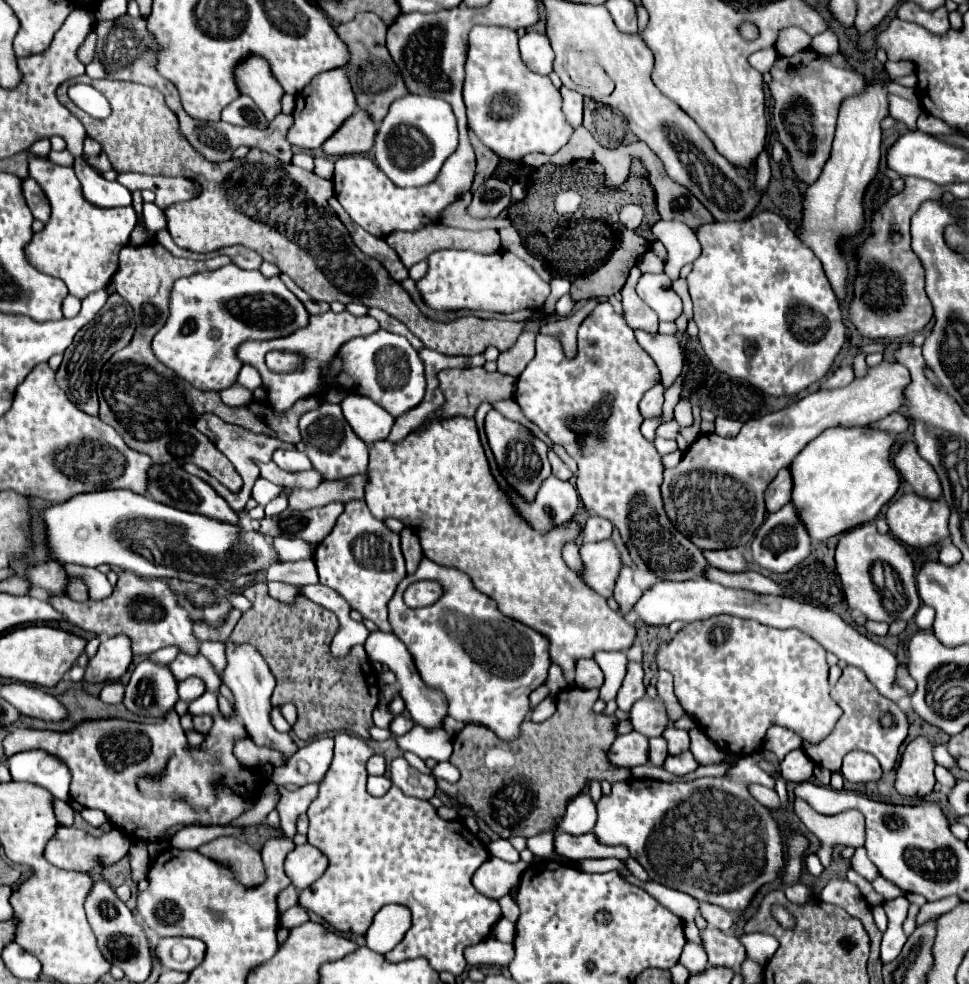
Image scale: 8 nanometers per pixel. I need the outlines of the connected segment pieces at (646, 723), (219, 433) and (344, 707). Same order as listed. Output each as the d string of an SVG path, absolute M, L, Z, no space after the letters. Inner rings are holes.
M660 698L638 700L630 710L630 720L632 720L634 730L644 732L644 736L648 736L648 738L662 736L662 732L670 724L664 702Z
M204 414L204 416L200 416L200 418L196 420L196 428L198 428L202 434L206 434L206 436L216 444L216 448L234 464L234 468L238 470L238 474L240 474L242 480L244 480L244 486L242 486L240 492L232 493L226 490L226 487L218 482L216 478L198 468L196 465L185 462L182 468L186 470L186 472L198 476L210 484L210 486L230 504L232 510L244 510L244 506L246 506L246 502L248 502L248 498L250 498L252 484L254 484L254 480L258 478L260 466L266 464L266 462L270 462L270 460L272 460L272 454L274 454L278 448L296 448L294 444L286 444L286 442L280 442L280 440L276 440L276 438L268 438L268 436L262 436L262 434L254 434L254 432L250 432L250 430L246 430L246 428L228 424L228 422L224 422L222 418L218 418L216 414Z
M266 582L250 584L242 594L252 602L252 608L242 614L230 640L238 644L248 642L266 658L276 678L272 704L294 702L298 708L298 722L292 726L292 732L300 740L312 740L324 732L344 730L368 740L372 712L378 704L378 678L364 646L354 646L348 656L334 658L330 654L330 642L338 632L334 612L304 596L294 606L280 604L268 596Z

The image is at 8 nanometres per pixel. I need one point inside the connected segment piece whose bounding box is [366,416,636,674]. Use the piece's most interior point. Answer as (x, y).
(437, 481)

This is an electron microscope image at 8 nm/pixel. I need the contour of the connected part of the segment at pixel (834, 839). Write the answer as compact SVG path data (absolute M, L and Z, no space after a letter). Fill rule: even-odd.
M796 798L794 812L800 816L806 828L820 840L820 844L826 844L820 846L820 850L816 852L824 866L832 862L834 846L864 846L864 816L856 810L848 810L836 816L824 816L814 812L808 804Z

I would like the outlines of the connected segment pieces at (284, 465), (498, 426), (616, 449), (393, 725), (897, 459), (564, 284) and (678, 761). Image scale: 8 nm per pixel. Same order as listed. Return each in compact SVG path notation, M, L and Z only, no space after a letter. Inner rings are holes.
M278 450L274 454L274 462L286 472L300 472L300 470L312 468L310 458L298 450Z
M490 410L486 416L486 436L490 442L490 448L496 456L496 462L504 474L504 478L516 488L524 498L532 500L532 496L538 492L540 484L550 476L550 462L548 462L548 446L536 438L528 428L524 428L518 422L512 422L504 418L498 410Z
M610 302L598 304L583 321L577 344L576 358L568 360L556 337L537 334L535 356L520 374L514 400L526 418L554 444L564 446L578 462L576 486L584 506L608 518L620 530L638 568L652 570L662 580L700 578L706 568L702 550L668 520L660 496L664 472L660 468L660 454L640 434L642 416L638 402L648 388L660 384L656 362L636 342L634 332L614 312ZM598 404L600 414L594 412Z
M396 716L392 722L390 722L390 730L396 734L396 736L402 736L406 732L410 732L414 726L414 722L406 716Z
M912 442L904 444L904 448L894 456L894 466L904 480L912 486L912 490L928 500L942 498L942 486L934 472L934 468L920 458L916 446Z
M554 278L554 280L550 282L550 286L552 286L552 292L550 292L550 296L548 296L548 300L546 300L544 308L542 308L544 314L554 314L554 304L556 304L556 300L570 292L570 280L568 280L568 278Z
M684 752L680 756L668 756L662 764L664 770L668 770L670 774L678 774L678 776L684 776L684 774L692 772L696 766L698 766L698 762L694 760L692 752Z

